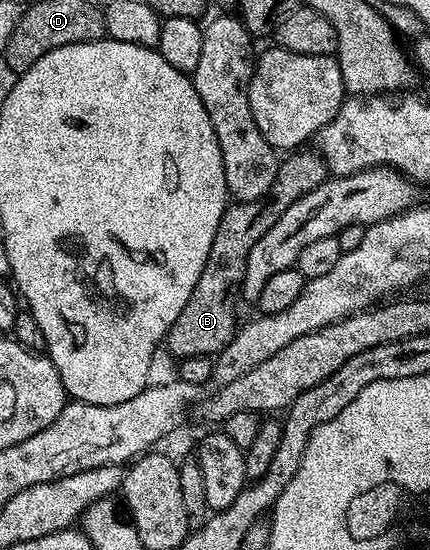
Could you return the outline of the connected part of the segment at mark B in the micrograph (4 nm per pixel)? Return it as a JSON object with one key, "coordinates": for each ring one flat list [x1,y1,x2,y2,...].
{"coordinates":[[295,151,293,154,287,155,290,156,287,160,285,157,279,163,278,176,263,196,255,200,234,202,227,207,226,213,220,218,220,226,216,230,212,250,208,250,208,262,200,274,200,282,196,282,196,290,192,294,192,298,188,298,188,306,184,306,180,318,176,318,176,322,172,322,172,326,166,332,164,344,165,347,170,347,172,355,178,356,177,358,210,356,219,352,224,346,228,346,228,342,232,342,236,331,234,295,239,295,242,286,244,266,248,262,248,250,252,250,252,246,256,246,256,242,260,242,260,238,264,234,268,234,272,222,276,222,276,218,280,218,280,214,284,214,284,210,288,210,288,206,292,206,292,202,296,202,304,194,316,190,316,186,320,186,328,179,326,161,318,155,317,151,306,151]]}

